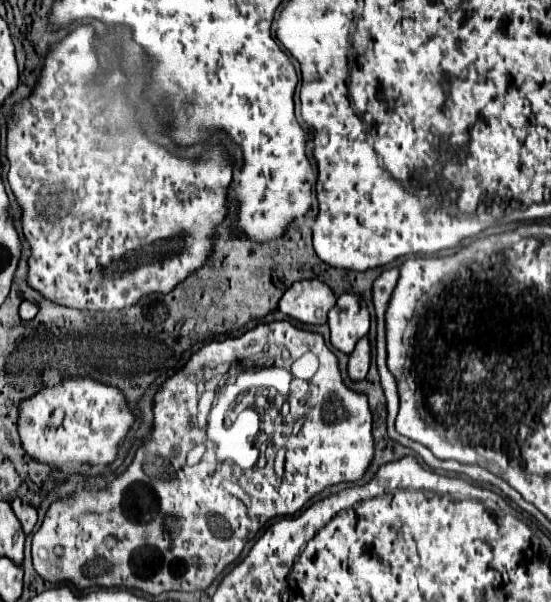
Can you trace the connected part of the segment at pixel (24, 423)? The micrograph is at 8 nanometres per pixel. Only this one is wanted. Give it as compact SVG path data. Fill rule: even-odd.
M65 378L61 386L45 388L25 400L19 410L19 422L23 448L39 462L51 466L67 462L109 464L115 460L119 440L131 428L133 416L117 388L89 378Z

